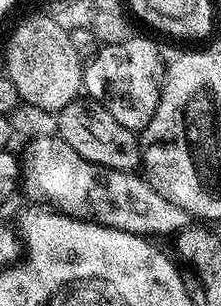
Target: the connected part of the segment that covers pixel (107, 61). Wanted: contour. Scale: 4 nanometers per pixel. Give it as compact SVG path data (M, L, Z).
M132 34L125 42L104 44L92 60L86 61L83 70L82 91L97 101L121 126L132 130L147 127L157 110L157 102L163 93L165 59L151 40Z

